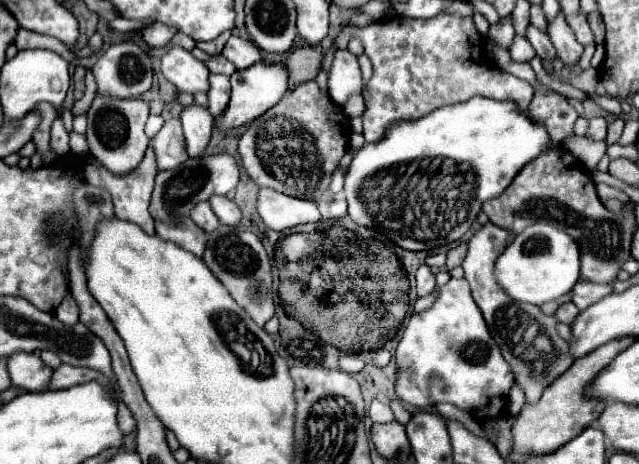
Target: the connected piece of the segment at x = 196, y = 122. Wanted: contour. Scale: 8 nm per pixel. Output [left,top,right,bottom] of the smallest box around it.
[181,103,213,157]

